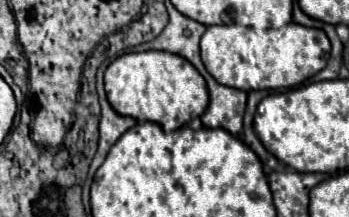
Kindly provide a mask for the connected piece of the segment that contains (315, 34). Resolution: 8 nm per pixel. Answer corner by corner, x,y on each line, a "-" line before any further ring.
240,24
208,26
200,40
200,56
218,84
238,90
282,90
304,84
326,66
330,40
322,30
286,24
280,30
254,32

